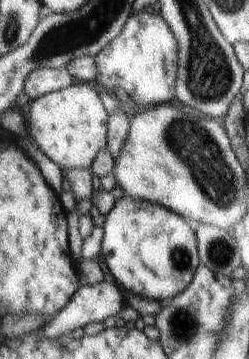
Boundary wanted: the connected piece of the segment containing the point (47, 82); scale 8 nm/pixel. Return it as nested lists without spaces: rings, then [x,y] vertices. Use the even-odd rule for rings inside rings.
[[[42,67],[32,72],[25,83],[25,93],[30,100],[38,99],[52,92],[57,92],[78,83],[67,67]]]

